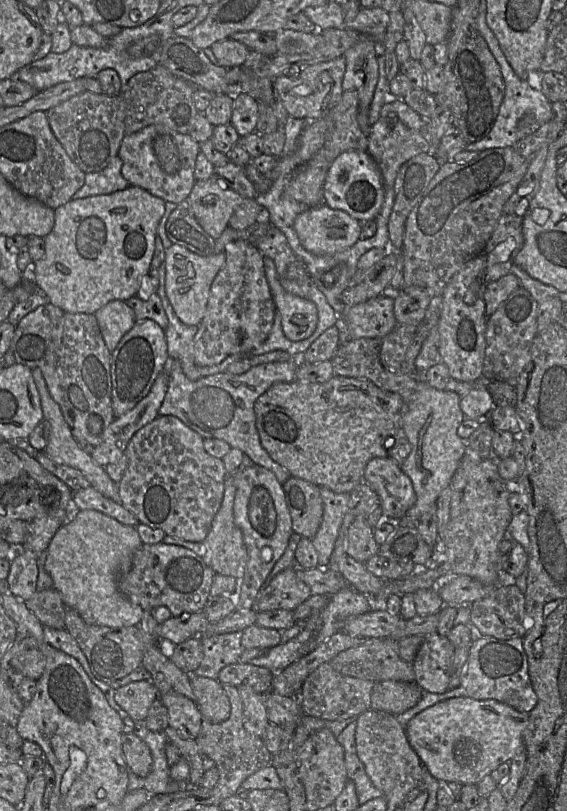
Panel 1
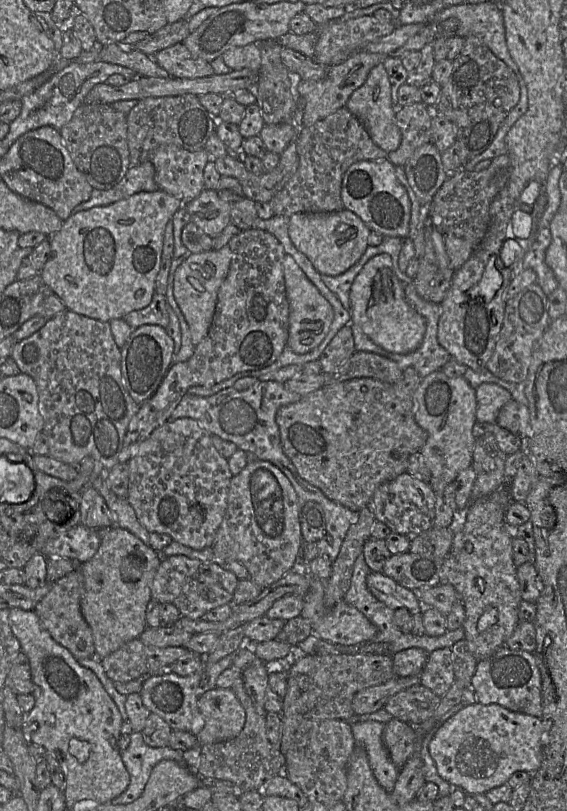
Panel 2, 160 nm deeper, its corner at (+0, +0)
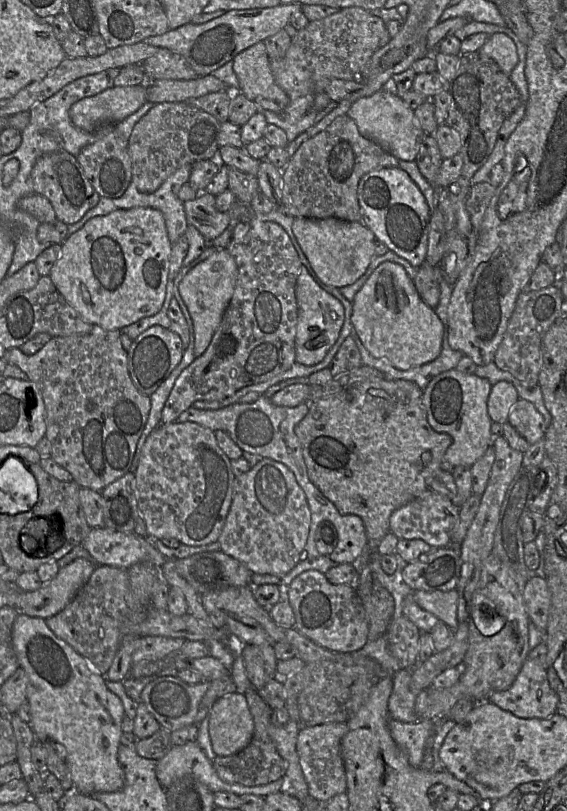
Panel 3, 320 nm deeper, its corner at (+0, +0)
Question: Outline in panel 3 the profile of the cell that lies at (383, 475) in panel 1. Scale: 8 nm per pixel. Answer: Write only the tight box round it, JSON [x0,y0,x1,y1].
[390,488,459,548]

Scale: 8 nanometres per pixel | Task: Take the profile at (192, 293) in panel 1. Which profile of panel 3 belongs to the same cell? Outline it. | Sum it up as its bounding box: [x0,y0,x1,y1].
[179,249,238,358]

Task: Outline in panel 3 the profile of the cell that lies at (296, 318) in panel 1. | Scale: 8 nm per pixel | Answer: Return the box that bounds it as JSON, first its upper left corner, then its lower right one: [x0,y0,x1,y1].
[295,266,344,366]

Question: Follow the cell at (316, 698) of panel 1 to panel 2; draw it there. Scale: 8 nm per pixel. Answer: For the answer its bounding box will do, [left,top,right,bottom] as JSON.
[352,675,420,715]

